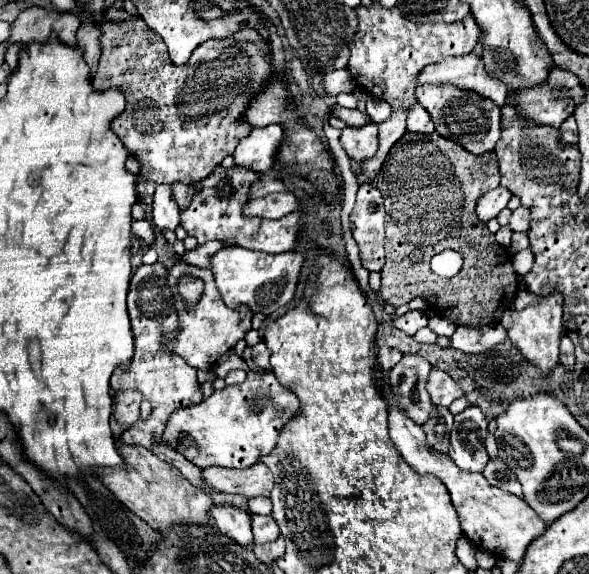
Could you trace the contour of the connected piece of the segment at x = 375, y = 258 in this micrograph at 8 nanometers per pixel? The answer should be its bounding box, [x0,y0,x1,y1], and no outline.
[351,184,385,272]

